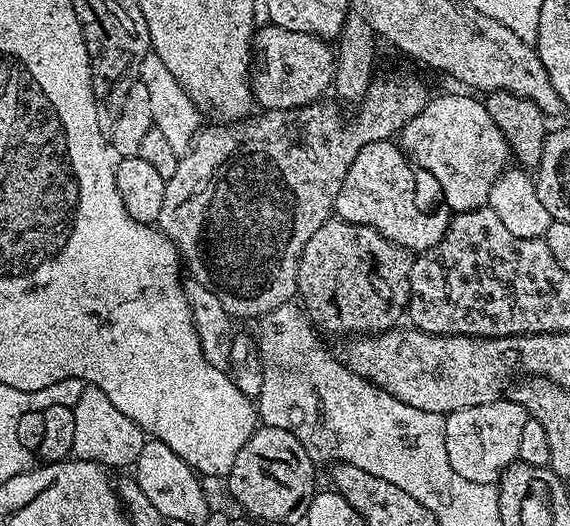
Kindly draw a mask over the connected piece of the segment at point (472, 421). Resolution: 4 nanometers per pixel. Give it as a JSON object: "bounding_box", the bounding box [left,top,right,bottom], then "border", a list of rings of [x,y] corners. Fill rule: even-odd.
{"bounding_box":[445,399,528,485],"border":[[[510,399],[481,403],[477,407],[465,407],[461,411],[446,414],[445,452],[449,454],[449,467],[453,467],[453,471],[457,471],[457,475],[462,475],[473,483],[495,485],[499,478],[503,476],[504,469],[518,458],[517,446],[528,416],[527,409],[521,407],[521,403]]]}

